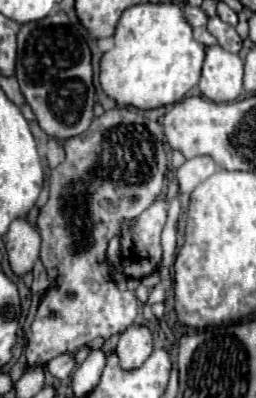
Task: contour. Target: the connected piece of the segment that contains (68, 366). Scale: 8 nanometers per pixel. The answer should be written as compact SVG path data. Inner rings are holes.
M60 354L48 362L48 372L56 378L68 378L74 370L74 358L70 354Z

